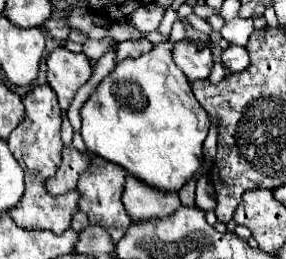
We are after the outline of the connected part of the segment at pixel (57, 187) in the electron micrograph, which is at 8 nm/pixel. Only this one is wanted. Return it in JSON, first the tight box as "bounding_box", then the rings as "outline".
{"bounding_box":[48,146,92,194],"outline":[[[66,146],[62,150],[62,162],[56,172],[56,178],[48,180],[48,192],[50,194],[64,194],[68,190],[76,188],[80,172],[88,168],[92,156],[88,152],[78,152],[74,146]]]}

